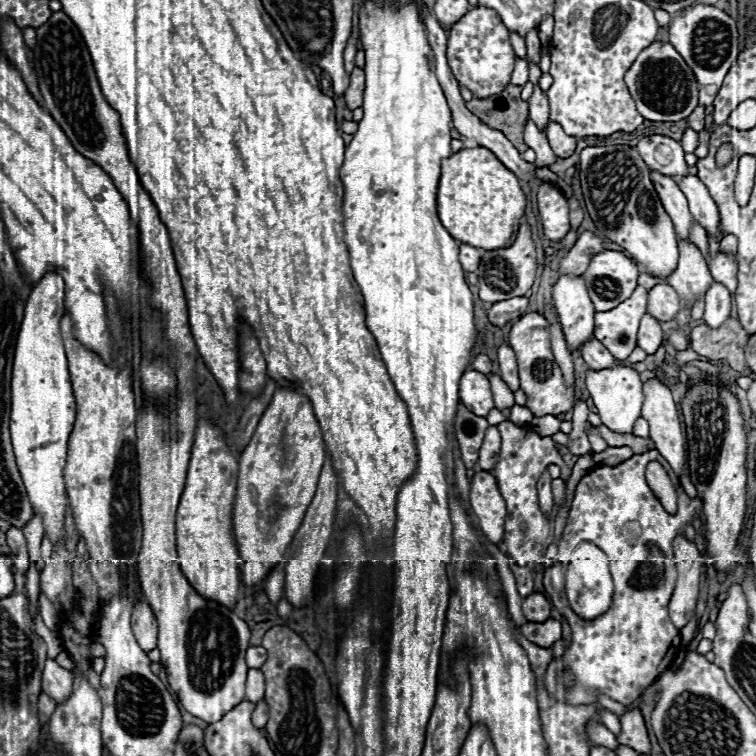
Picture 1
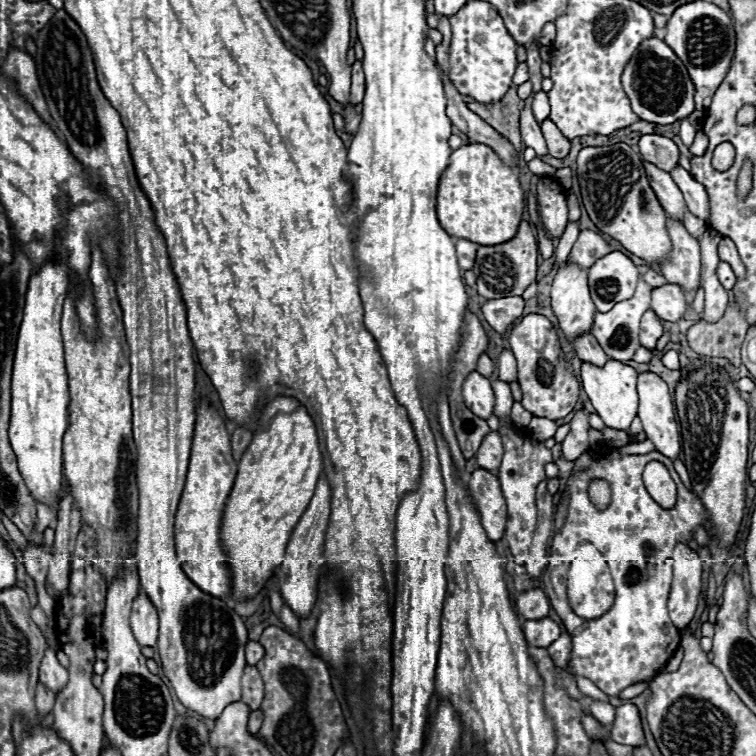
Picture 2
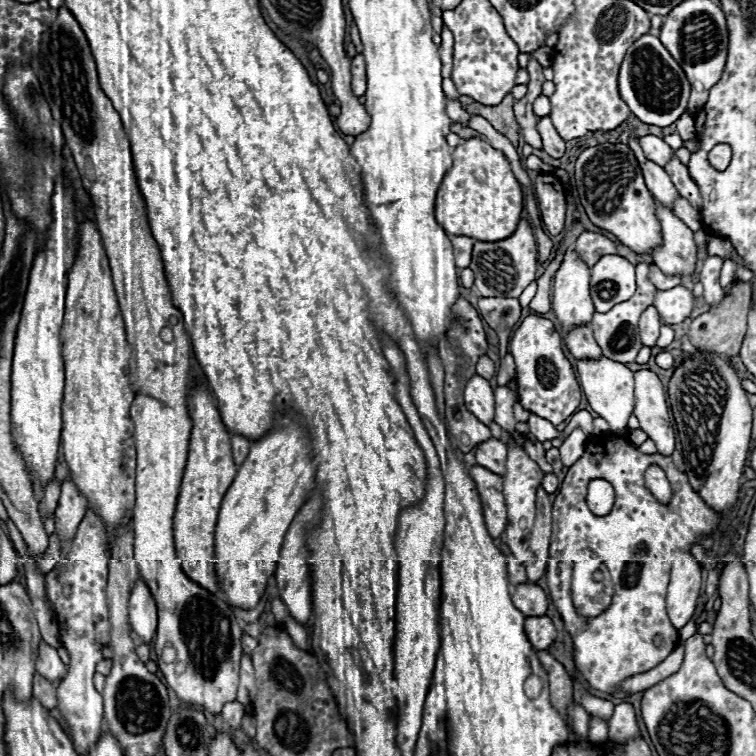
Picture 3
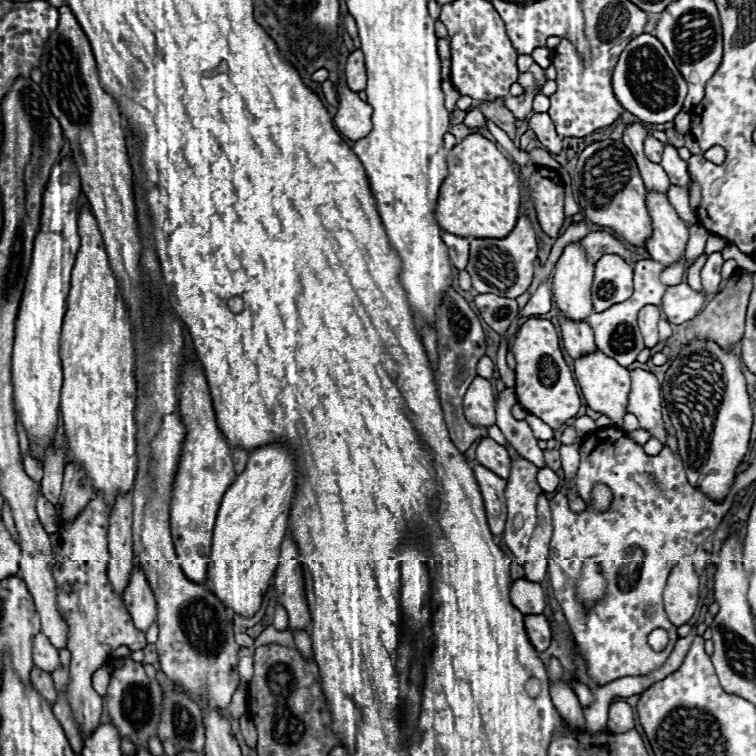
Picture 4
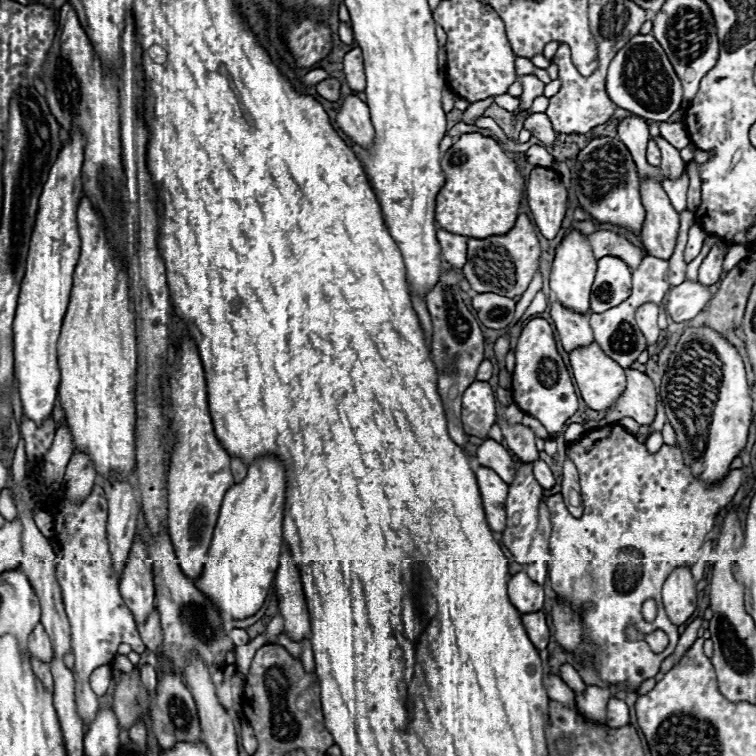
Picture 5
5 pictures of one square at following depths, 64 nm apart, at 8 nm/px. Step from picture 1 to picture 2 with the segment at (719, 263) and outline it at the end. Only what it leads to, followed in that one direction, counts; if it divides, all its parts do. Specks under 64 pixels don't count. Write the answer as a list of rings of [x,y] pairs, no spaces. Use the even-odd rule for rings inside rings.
[[[720,262],[716,272],[718,272],[718,278],[720,278],[720,284],[722,284],[726,290],[732,290],[732,286],[734,286],[734,282],[736,282],[736,276],[734,276],[730,264],[728,264],[728,262]]]

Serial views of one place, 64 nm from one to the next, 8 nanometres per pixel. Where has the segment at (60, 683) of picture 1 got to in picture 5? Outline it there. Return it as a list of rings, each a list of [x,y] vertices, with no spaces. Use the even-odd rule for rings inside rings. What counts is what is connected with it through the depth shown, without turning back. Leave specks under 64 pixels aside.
[[[36,624],[36,628],[28,634],[28,650],[34,658],[38,658],[42,662],[52,660],[52,644],[50,644],[42,624]]]

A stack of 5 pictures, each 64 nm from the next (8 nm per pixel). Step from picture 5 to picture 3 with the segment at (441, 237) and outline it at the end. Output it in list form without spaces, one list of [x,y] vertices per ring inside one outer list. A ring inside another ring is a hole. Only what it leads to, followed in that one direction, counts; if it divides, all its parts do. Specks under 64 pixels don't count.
[[[448,236],[448,238],[450,238],[452,248],[454,248],[456,266],[458,266],[460,270],[468,268],[470,256],[472,256],[472,244],[474,244],[474,240],[472,240],[472,238],[466,238],[466,236]]]

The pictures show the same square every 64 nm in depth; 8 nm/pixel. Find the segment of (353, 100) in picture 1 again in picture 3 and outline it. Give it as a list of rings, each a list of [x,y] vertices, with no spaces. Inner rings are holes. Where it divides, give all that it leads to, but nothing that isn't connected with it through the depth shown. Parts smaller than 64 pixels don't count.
[[[356,54],[350,64],[352,72],[352,92],[356,96],[362,96],[366,92],[366,68],[364,68],[364,56]]]

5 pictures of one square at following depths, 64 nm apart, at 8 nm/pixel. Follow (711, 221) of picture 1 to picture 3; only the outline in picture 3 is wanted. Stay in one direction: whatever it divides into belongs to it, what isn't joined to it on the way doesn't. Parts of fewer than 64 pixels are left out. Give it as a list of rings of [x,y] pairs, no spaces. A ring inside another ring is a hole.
[[[672,156],[672,158],[668,160],[668,164],[664,166],[664,170],[670,174],[672,184],[676,186],[676,190],[678,190],[686,200],[690,200],[690,204],[692,204],[696,210],[702,210],[700,190],[698,190],[696,182],[690,178],[688,168],[686,168],[676,156]]]

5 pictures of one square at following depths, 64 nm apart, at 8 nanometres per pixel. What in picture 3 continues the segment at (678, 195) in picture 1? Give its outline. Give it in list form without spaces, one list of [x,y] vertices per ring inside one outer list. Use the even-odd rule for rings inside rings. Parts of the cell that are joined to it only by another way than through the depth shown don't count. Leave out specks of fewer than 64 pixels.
[[[630,136],[630,138],[628,138],[628,146],[632,148],[632,152],[634,152],[636,158],[638,158],[638,164],[640,164],[640,168],[642,168],[646,186],[648,186],[648,190],[652,192],[652,196],[654,196],[656,200],[660,200],[664,206],[672,208],[672,202],[674,202],[676,196],[678,196],[678,190],[672,186],[670,176],[664,172],[662,166],[652,164],[650,160],[644,158],[644,152],[642,152],[638,140],[640,140],[640,138]]]

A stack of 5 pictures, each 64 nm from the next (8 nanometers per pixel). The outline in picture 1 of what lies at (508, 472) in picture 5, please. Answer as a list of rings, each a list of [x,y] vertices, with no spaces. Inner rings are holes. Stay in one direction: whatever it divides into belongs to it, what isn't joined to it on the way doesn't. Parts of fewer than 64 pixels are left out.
[[[490,426],[486,430],[486,436],[484,436],[484,444],[480,448],[480,456],[478,456],[478,466],[482,470],[492,470],[496,466],[496,460],[498,460],[498,454],[500,454],[500,432],[496,426]]]

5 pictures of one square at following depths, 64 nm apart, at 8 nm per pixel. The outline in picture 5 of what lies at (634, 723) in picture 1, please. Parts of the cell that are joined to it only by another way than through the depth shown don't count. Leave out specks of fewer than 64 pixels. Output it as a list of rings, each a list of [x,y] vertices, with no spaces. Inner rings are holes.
[[[610,698],[610,700],[608,700],[608,704],[606,704],[606,718],[608,718],[608,724],[610,724],[612,728],[626,726],[626,724],[630,722],[626,702],[616,700],[616,698]]]

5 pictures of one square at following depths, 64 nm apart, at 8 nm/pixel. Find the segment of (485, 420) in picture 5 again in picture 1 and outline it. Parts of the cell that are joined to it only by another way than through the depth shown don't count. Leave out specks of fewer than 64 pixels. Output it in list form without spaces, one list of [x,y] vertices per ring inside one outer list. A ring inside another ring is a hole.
[[[466,370],[460,378],[460,400],[476,416],[486,416],[494,408],[488,378],[476,370]]]

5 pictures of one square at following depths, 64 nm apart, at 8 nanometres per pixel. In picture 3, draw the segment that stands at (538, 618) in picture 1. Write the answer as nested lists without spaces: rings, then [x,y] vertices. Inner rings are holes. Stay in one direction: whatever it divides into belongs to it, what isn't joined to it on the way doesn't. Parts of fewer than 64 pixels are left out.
[[[518,584],[514,588],[512,602],[524,616],[544,616],[548,608],[548,598],[536,584]]]

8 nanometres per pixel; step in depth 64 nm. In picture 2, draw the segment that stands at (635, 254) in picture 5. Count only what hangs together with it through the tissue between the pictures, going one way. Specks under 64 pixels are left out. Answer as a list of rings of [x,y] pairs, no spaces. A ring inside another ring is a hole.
[[[580,230],[580,236],[568,260],[578,264],[580,268],[590,268],[600,256],[606,256],[608,252],[612,252],[612,248],[600,234],[594,234],[592,230]]]

